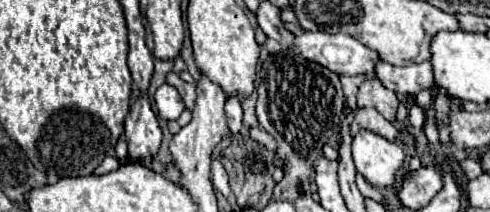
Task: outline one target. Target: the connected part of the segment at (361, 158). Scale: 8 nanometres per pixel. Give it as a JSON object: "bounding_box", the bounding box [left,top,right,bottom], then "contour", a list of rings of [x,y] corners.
{"bounding_box":[351,130,405,186],"contour":[[[361,130],[353,136],[351,152],[357,172],[373,186],[391,186],[405,160],[403,150],[395,142],[385,140],[371,130]]]}

